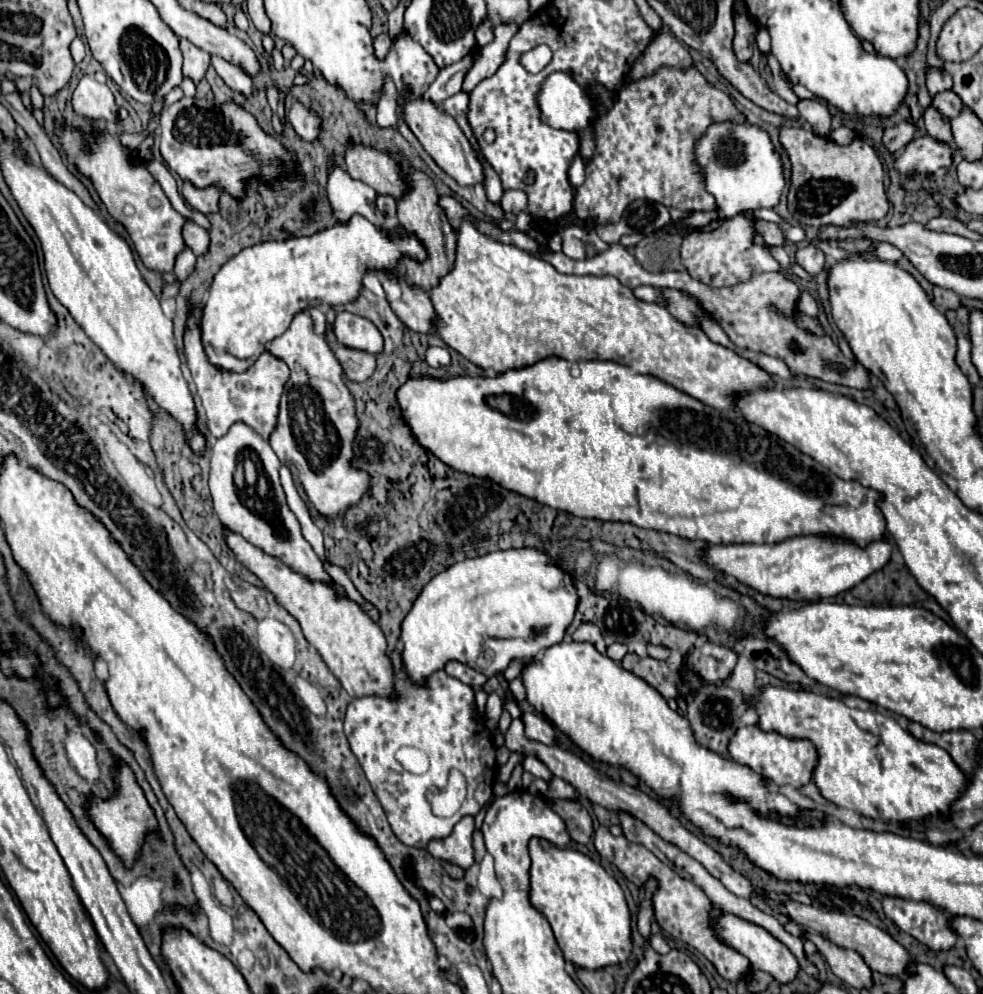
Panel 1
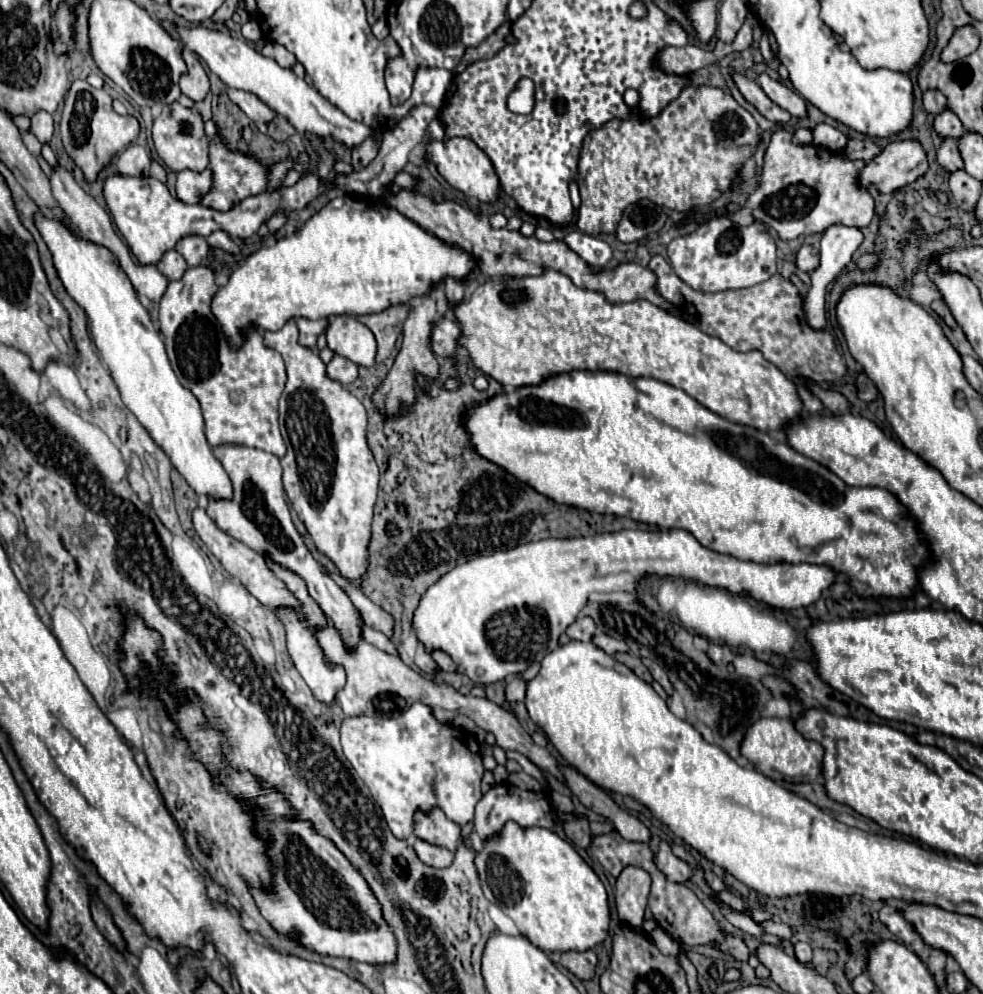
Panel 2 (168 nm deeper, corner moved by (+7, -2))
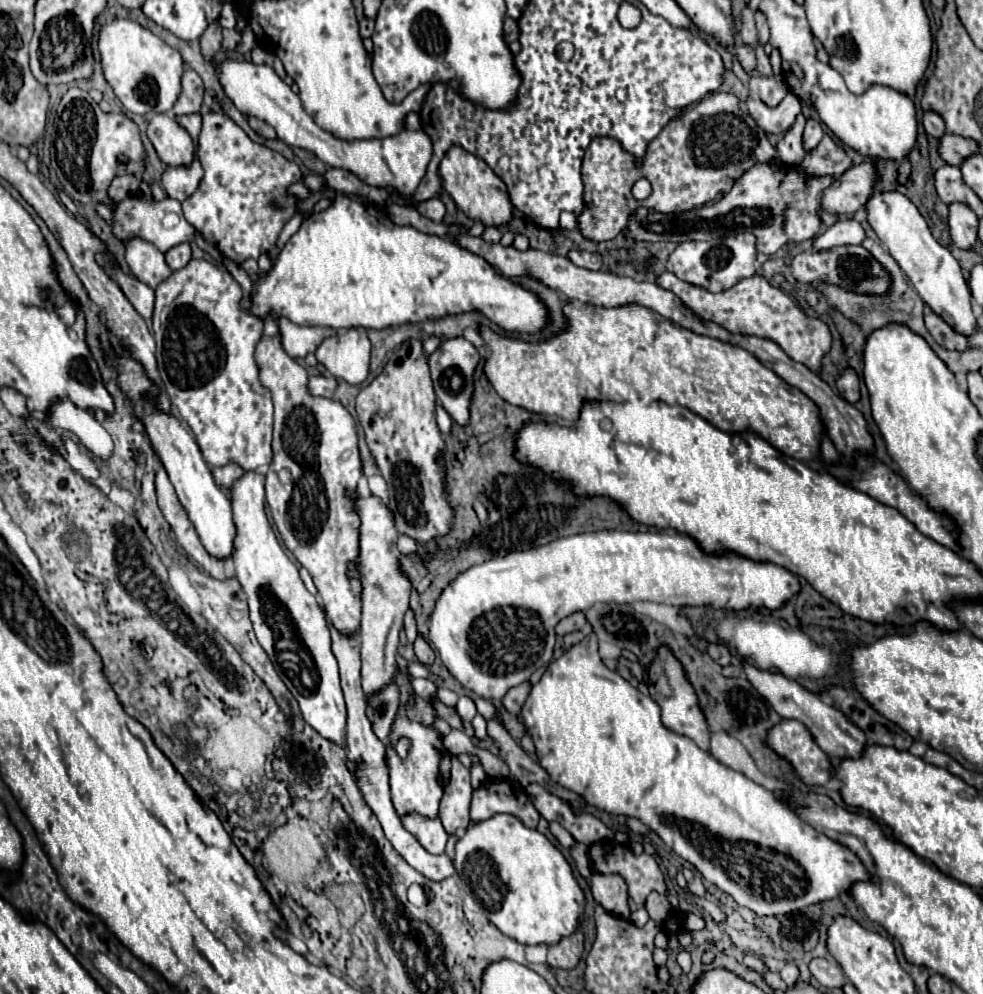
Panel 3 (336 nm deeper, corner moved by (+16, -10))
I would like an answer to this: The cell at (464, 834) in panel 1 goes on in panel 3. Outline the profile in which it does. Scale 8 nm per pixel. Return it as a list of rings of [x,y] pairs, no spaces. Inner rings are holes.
[[[398,666],[398,672],[394,676],[396,686],[400,690],[400,708],[396,712],[396,718],[392,722],[390,728],[390,742],[388,742],[388,750],[386,750],[386,758],[388,758],[388,768],[390,768],[390,788],[392,788],[392,802],[398,814],[408,814],[408,810],[420,810],[420,814],[428,814],[428,818],[434,818],[438,814],[438,802],[442,798],[442,778],[438,774],[438,764],[440,758],[444,754],[444,744],[442,738],[448,734],[450,726],[436,718],[430,726],[410,720],[406,714],[406,704],[410,704],[414,700],[414,688],[410,684],[410,674],[404,666]],[[400,738],[408,738],[410,740],[410,750],[406,758],[400,758],[396,754],[396,742]]]

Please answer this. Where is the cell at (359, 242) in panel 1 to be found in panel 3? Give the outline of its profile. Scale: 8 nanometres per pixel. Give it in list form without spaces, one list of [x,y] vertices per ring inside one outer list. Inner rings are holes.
[[[336,194],[334,198],[334,204],[328,208],[328,210],[322,210],[318,214],[312,214],[308,218],[304,218],[300,230],[286,242],[286,246],[282,248],[274,268],[266,274],[266,276],[260,276],[256,278],[256,294],[252,294],[252,310],[250,314],[258,316],[258,318],[264,318],[264,314],[268,312],[274,312],[276,316],[284,316],[288,320],[292,320],[294,324],[300,324],[300,326],[328,326],[328,328],[368,328],[368,330],[382,330],[382,328],[388,328],[388,326],[400,326],[400,324],[406,324],[406,322],[424,322],[424,320],[440,320],[440,318],[446,318],[446,316],[452,316],[452,314],[462,314],[462,312],[472,312],[472,310],[478,310],[482,312],[490,322],[494,322],[496,326],[500,326],[502,330],[508,330],[508,332],[522,332],[522,334],[538,334],[546,324],[548,324],[548,308],[546,304],[532,292],[532,290],[526,290],[522,288],[520,284],[512,282],[508,276],[500,274],[492,264],[488,264],[484,258],[472,254],[470,250],[462,248],[460,244],[456,244],[454,240],[450,238],[440,238],[440,236],[430,236],[430,234],[424,234],[424,232],[418,232],[416,228],[412,226],[396,226],[384,212],[372,208],[372,206],[366,206],[366,204],[360,204],[360,202],[354,202],[350,200],[348,196],[344,194]]]

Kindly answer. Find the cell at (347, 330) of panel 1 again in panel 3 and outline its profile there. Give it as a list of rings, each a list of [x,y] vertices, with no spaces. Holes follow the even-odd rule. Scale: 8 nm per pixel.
[[[340,330],[318,346],[316,358],[334,378],[362,384],[370,372],[370,340],[366,330]]]

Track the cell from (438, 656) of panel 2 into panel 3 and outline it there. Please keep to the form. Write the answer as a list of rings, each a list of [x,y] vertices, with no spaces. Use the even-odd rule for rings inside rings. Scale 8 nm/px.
[[[422,636],[416,638],[416,642],[414,642],[414,652],[416,652],[416,656],[418,656],[418,660],[420,660],[422,664],[430,666],[430,664],[434,662],[434,652],[432,652],[430,644],[428,644]]]

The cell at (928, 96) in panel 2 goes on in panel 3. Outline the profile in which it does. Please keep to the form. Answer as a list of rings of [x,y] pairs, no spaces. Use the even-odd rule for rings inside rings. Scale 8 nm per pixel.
[[[926,112],[922,124],[924,124],[924,130],[928,132],[928,136],[932,136],[932,138],[936,138],[936,140],[940,140],[940,138],[946,134],[946,132],[944,132],[944,120],[942,120],[938,114]]]

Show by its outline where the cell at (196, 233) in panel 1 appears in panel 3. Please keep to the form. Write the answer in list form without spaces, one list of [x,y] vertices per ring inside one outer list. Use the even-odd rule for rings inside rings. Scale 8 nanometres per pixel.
[[[188,242],[178,244],[178,246],[170,248],[164,256],[166,256],[166,264],[168,264],[172,270],[180,270],[180,268],[184,268],[184,266],[190,262],[190,258],[192,258],[190,244],[188,244]]]

